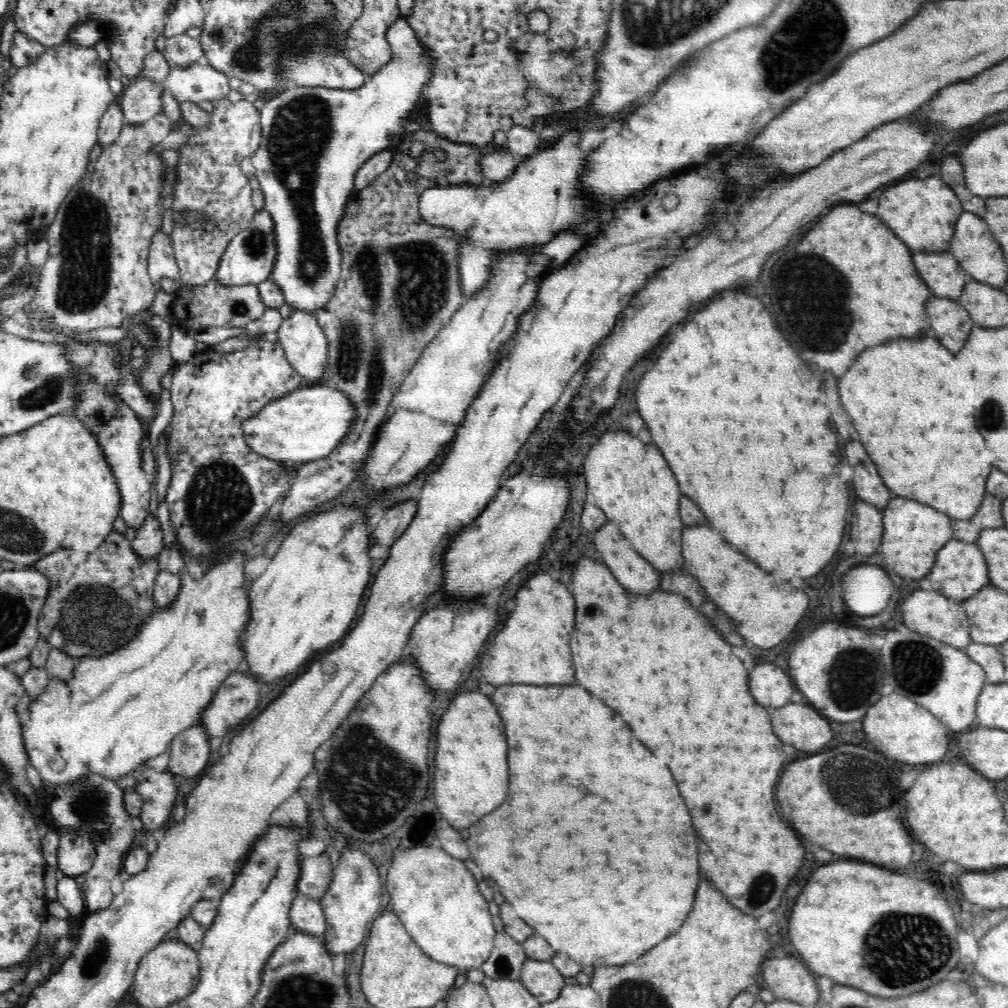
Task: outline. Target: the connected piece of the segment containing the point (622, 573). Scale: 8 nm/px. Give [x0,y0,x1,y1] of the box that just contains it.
[594,521,658,594]

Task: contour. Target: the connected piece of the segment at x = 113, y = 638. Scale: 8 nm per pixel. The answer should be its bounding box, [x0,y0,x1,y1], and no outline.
[31,530,159,660]

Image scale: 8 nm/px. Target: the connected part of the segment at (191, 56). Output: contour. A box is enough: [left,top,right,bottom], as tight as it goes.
[162,35,203,67]

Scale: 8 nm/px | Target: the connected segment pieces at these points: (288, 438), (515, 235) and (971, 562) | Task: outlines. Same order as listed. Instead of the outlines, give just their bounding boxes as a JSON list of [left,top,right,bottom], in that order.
[[242,380,356,467],[420,132,592,298],[925,538,990,602]]

